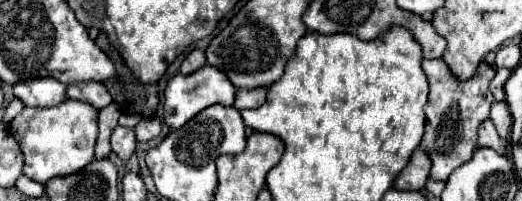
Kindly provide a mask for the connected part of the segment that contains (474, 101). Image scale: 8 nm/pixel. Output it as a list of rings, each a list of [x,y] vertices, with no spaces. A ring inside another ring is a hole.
[[[441,58],[423,60],[421,66],[431,86],[429,100],[425,104],[427,122],[421,146],[429,150],[429,156],[433,160],[431,176],[437,180],[447,180],[449,174],[457,170],[461,164],[465,164],[471,158],[473,150],[477,148],[477,128],[483,120],[489,118],[489,106],[495,100],[493,94],[489,92],[489,82],[495,76],[495,72],[487,62],[481,62],[477,74],[471,80],[457,82]]]

